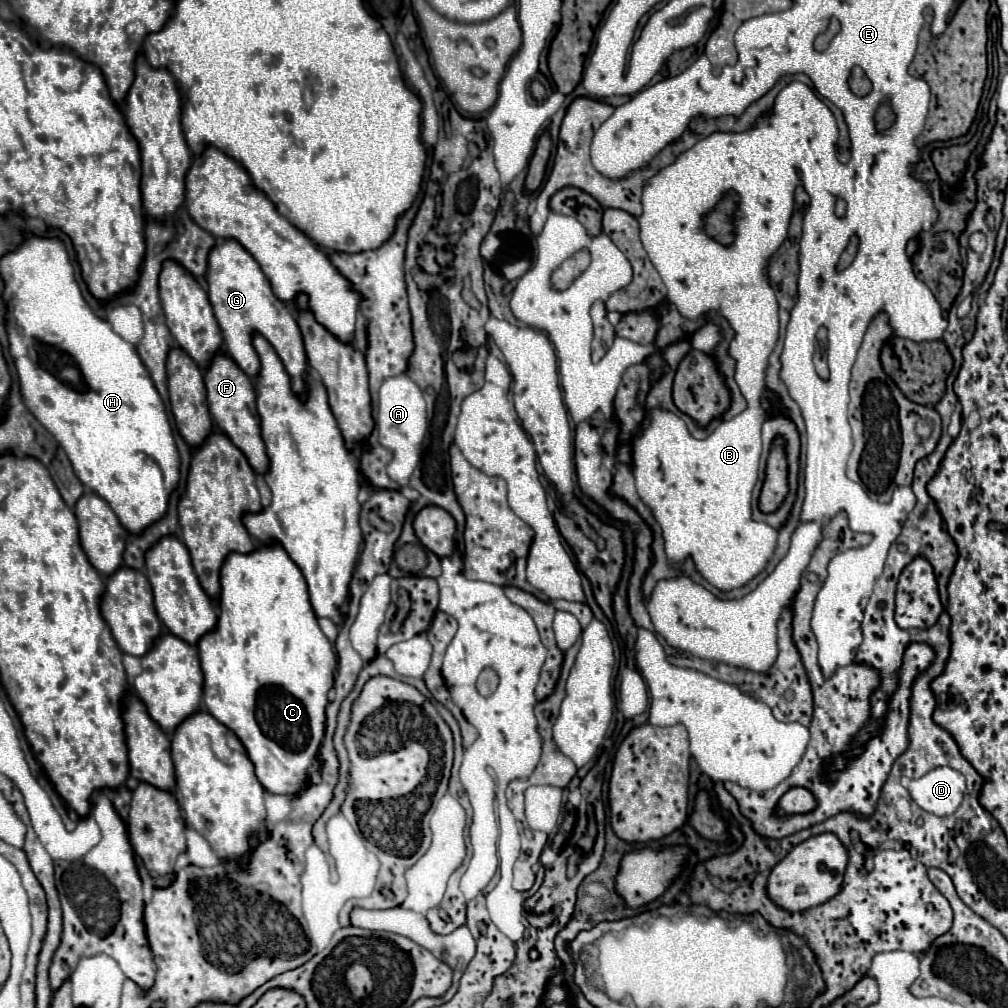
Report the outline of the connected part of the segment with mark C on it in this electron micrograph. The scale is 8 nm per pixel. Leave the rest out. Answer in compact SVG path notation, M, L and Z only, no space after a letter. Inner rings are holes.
M270 542L270 544L262 544L256 550L248 552L248 554L240 554L240 552L230 552L220 568L220 616L218 622L214 626L214 630L206 632L200 640L198 640L198 654L200 654L200 666L204 672L204 686L202 686L202 702L204 708L222 724L226 724L244 744L250 762L254 762L254 772L260 780L260 784L274 794L298 794L312 772L318 772L318 760L314 758L318 754L322 736L324 736L324 722L326 722L326 704L328 704L328 690L334 684L334 668L336 668L336 654L332 650L330 640L324 636L324 632L318 626L314 608L310 604L308 598L308 588L306 588L306 580L300 572L300 568L290 560L290 556L286 554L286 550L282 548L282 544L278 542Z

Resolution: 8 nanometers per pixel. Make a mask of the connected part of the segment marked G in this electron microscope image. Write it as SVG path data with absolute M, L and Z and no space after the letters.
M224 240L220 246L216 244L208 254L208 270L206 270L206 282L208 282L208 298L214 310L214 316L222 330L222 340L228 356L250 376L254 378L260 370L258 354L252 346L252 334L262 334L278 352L278 356L284 362L284 368L292 376L292 388L300 396L304 396L304 372L306 372L306 352L300 328L296 324L294 312L290 312L290 306L276 298L276 294L270 288L268 278L260 270L258 262L242 248L236 240Z

